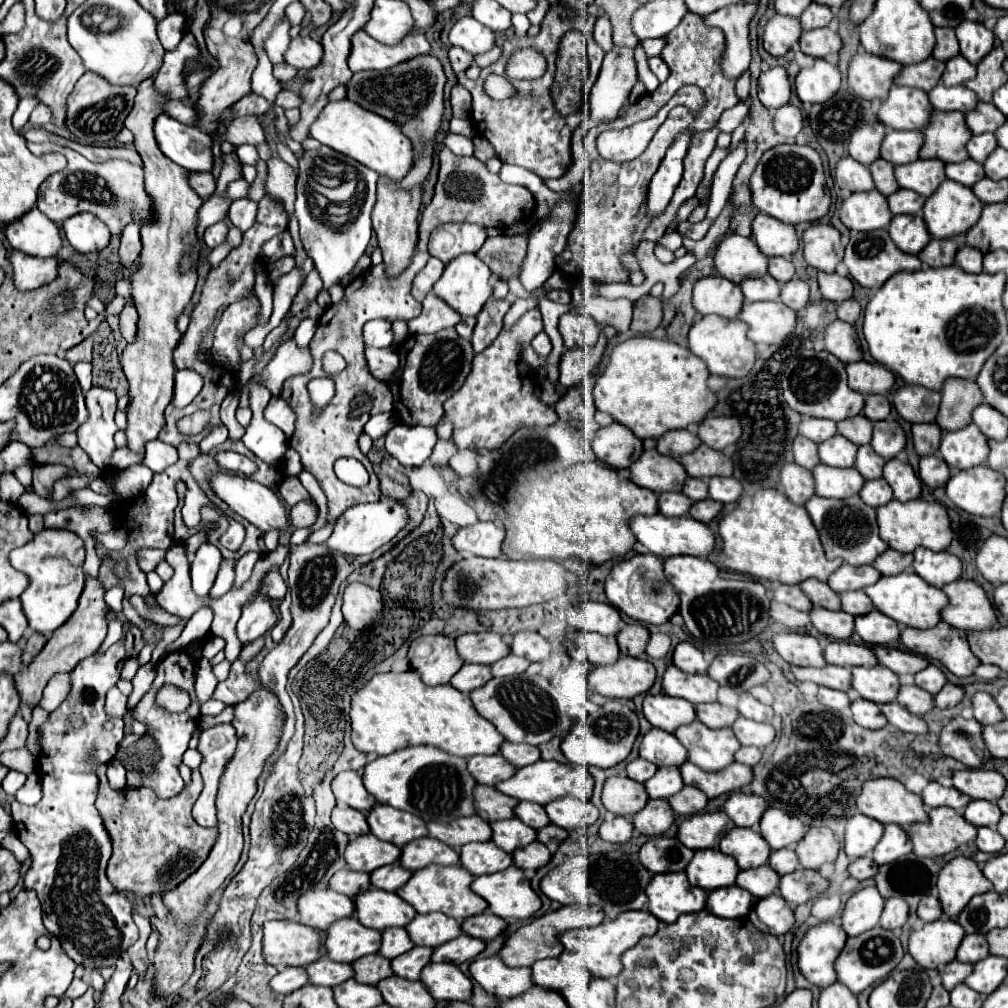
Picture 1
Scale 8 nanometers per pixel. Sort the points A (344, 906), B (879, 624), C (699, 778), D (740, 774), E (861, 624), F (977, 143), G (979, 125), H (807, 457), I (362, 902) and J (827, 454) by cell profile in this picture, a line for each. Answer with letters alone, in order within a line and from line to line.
A
B E
C D
F
G
H
I
J

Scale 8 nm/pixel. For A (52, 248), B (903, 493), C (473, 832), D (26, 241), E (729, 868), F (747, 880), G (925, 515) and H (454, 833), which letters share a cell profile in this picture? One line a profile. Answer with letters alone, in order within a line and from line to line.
A D
B
C H
E
F
G

